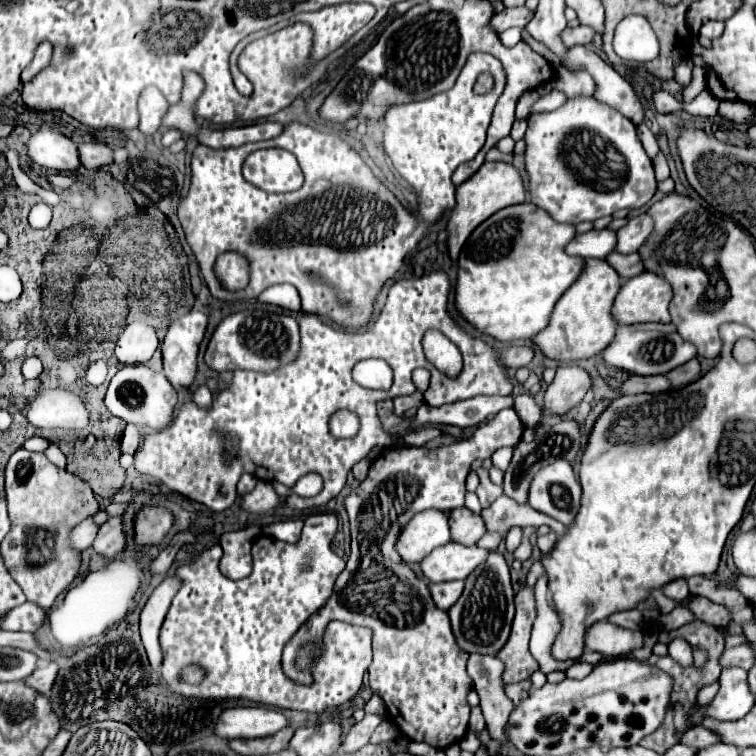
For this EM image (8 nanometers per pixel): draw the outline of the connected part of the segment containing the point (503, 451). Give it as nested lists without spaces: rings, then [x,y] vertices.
[[[499,448],[493,456],[491,456],[491,462],[495,468],[499,468],[501,472],[507,470],[509,462],[511,462],[511,456],[513,456],[513,448]]]

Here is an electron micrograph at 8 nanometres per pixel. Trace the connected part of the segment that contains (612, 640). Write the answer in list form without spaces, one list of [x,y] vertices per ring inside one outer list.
[[[597,622],[585,632],[585,648],[605,656],[625,656],[643,646],[643,632],[627,630],[609,622]]]

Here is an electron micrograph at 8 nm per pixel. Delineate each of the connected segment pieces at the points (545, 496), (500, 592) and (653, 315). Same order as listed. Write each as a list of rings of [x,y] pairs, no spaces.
[[[557,460],[537,476],[529,488],[531,508],[559,520],[561,524],[573,524],[581,506],[581,486],[575,480],[571,464],[567,460]]]
[[[499,548],[489,550],[489,560],[485,560],[485,564],[477,566],[465,578],[463,596],[457,600],[457,604],[453,604],[453,608],[449,608],[449,618],[457,644],[469,654],[477,652],[495,656],[507,644],[511,634],[511,622],[515,614],[513,598],[515,594],[511,588],[509,566],[505,562],[505,556],[503,552],[499,552]]]
[[[641,272],[641,276],[623,282],[613,302],[613,318],[617,318],[621,326],[637,322],[671,322],[671,296],[673,292],[667,280],[651,272]]]

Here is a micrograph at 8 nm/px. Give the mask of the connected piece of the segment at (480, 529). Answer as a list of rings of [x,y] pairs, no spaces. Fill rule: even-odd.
[[[455,508],[449,512],[449,528],[453,532],[453,542],[465,546],[473,546],[485,534],[481,516],[467,508]]]

